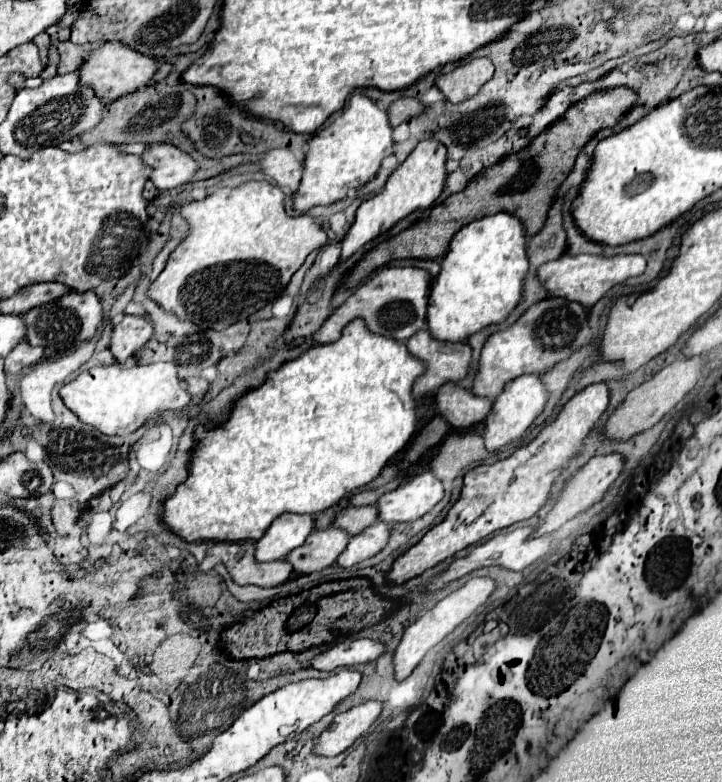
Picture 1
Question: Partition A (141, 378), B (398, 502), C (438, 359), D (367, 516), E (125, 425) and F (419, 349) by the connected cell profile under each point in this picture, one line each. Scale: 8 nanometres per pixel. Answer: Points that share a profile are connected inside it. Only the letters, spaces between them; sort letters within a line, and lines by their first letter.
A E
B
C F
D

